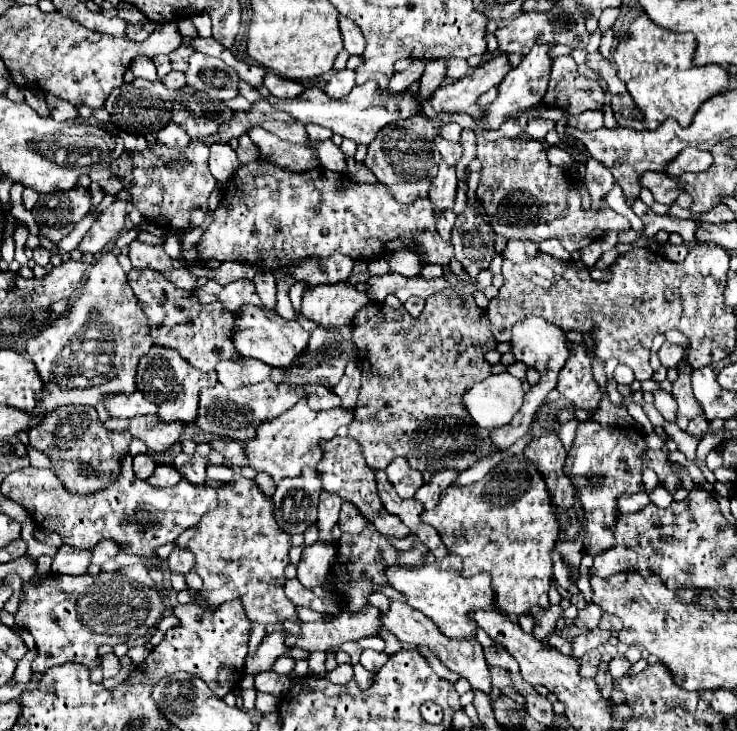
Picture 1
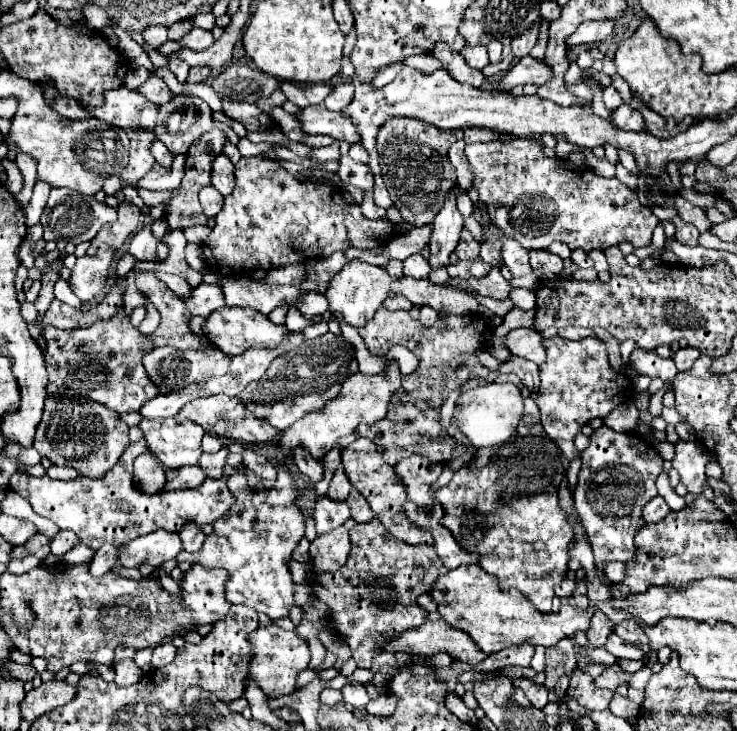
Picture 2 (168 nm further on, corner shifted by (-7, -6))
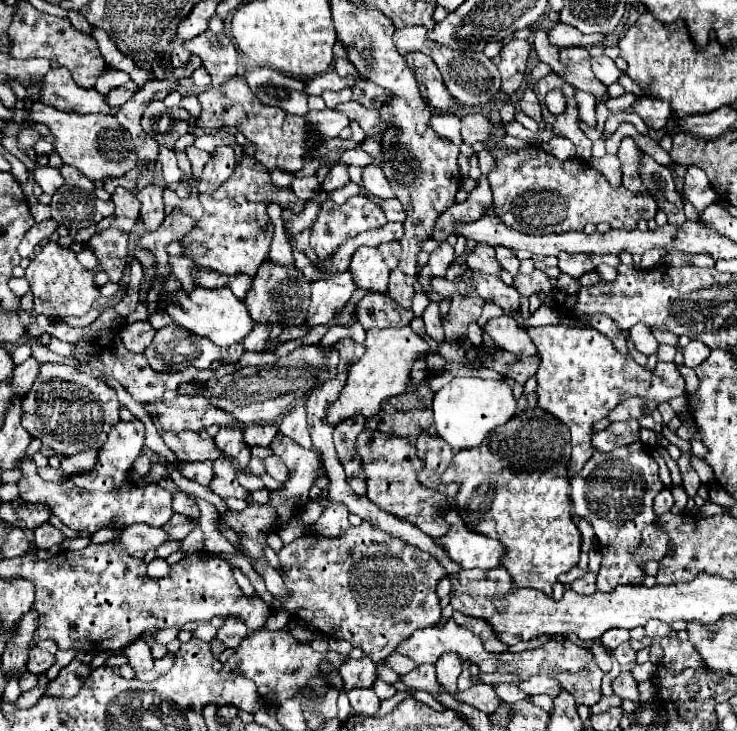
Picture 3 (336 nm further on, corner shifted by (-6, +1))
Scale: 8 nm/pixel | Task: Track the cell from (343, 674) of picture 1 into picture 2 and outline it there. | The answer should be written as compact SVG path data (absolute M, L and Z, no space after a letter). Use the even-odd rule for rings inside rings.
M348 682L340 692L344 696L344 702L350 704L350 706L354 706L354 708L358 708L358 710L366 708L366 704L370 700L368 692L366 692L366 686L360 684L360 682Z

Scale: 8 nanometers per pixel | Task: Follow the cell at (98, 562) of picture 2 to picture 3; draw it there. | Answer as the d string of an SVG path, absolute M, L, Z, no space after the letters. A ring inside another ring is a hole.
M135 523L129 525L127 529L123 529L123 535L117 539L119 547L125 549L127 553L135 553L135 551L149 551L149 549L157 549L159 545L167 543L169 537L165 537L163 529L145 525L145 523Z

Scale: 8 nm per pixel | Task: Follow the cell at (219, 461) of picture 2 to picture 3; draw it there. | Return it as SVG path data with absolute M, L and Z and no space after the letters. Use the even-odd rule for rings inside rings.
M221 427L221 431L215 435L217 447L223 451L225 457L233 457L237 461L237 473L239 473L239 483L249 487L251 491L265 489L263 481L253 481L255 477L245 475L245 465L251 459L251 447L243 441L243 429L239 427Z

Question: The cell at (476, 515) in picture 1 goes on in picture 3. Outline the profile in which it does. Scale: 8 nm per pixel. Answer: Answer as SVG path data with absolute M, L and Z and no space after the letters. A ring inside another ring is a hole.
M527 407L509 425L497 427L493 433L489 433L489 437L485 437L479 447L457 451L449 469L443 473L443 481L445 475L453 475L453 481L461 483L457 505L463 523L471 531L499 539L507 547L503 567L511 573L515 587L529 587L551 595L557 577L579 563L581 533L571 517L567 471L569 457L569 429L565 429L557 417L545 413L541 407Z

